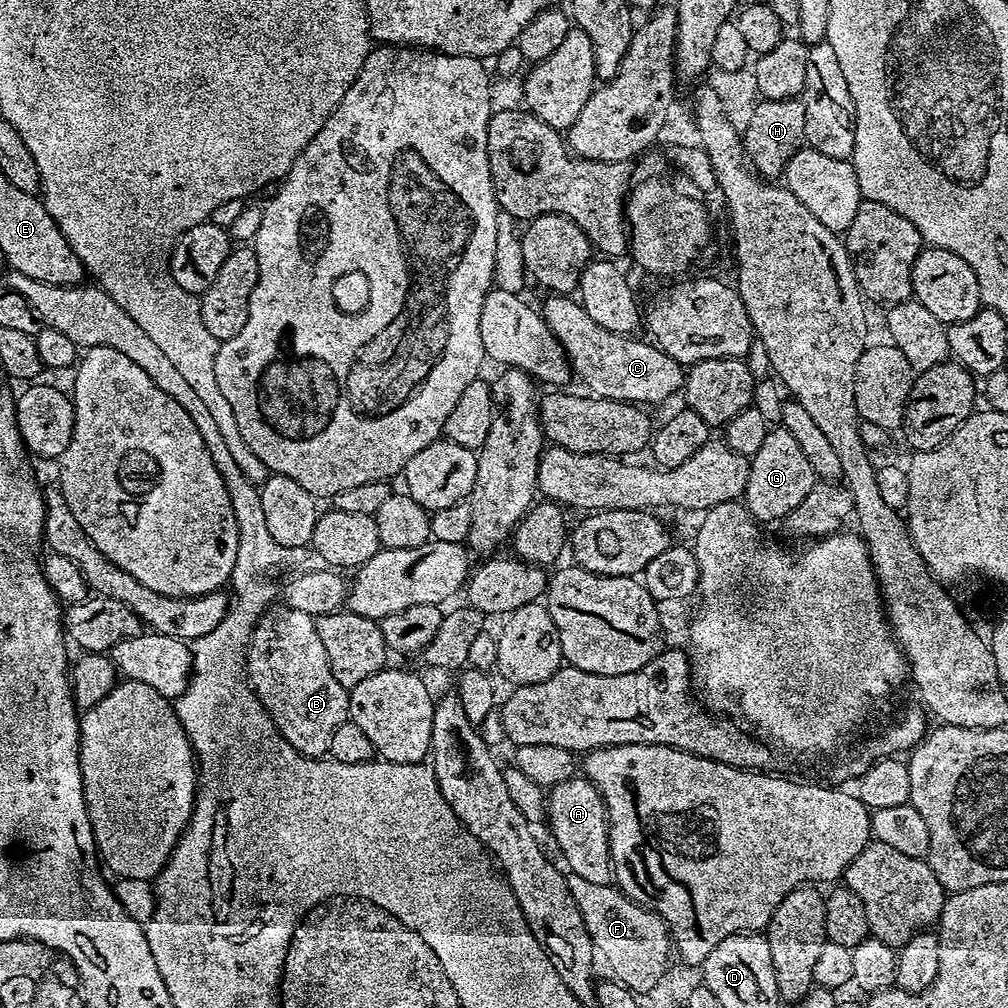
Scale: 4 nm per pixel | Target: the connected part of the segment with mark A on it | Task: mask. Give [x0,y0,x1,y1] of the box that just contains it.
[546,774,613,884]

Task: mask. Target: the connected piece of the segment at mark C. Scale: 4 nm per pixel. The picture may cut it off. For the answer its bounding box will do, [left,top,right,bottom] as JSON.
[542,294,685,406]

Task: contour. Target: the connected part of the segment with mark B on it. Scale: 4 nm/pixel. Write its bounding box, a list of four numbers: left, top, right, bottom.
[246,602,349,756]

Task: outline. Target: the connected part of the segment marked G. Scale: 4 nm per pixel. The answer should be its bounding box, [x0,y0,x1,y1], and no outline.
[742,426,817,526]

